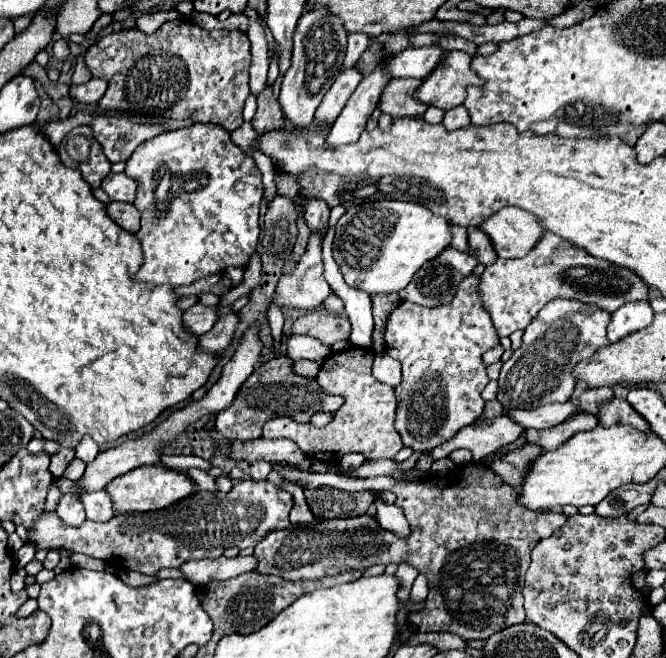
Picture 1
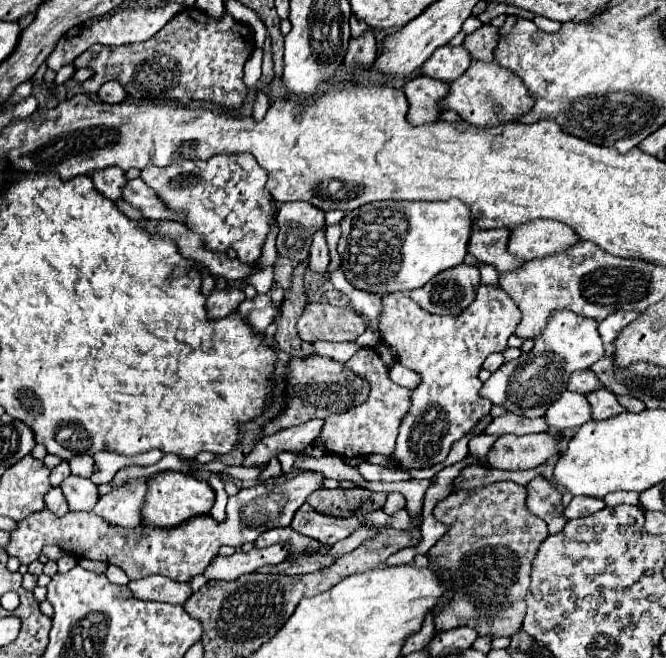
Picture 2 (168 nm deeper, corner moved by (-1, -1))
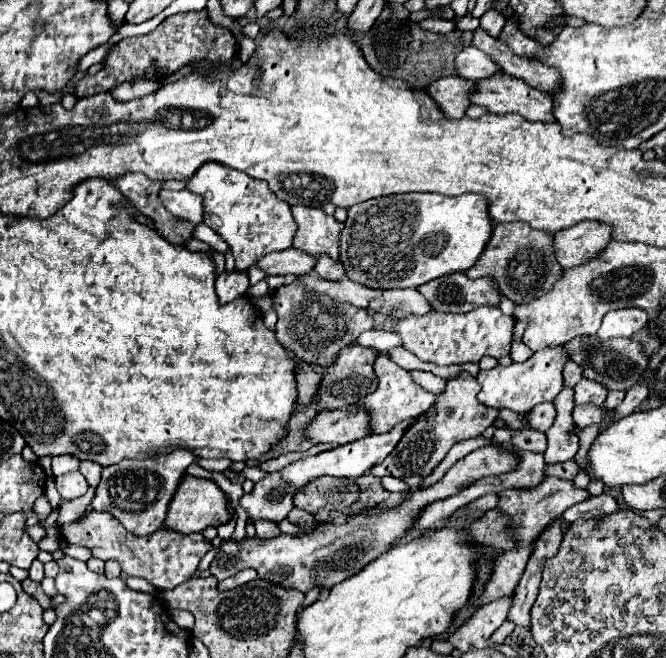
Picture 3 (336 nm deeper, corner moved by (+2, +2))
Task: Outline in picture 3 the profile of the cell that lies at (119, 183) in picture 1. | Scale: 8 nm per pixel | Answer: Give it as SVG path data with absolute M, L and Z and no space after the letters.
M183 189L183 191L161 191L159 193L159 199L161 203L173 211L175 217L181 217L185 221L191 221L195 225L203 223L203 203L201 203L201 197L199 195L193 195L191 191Z

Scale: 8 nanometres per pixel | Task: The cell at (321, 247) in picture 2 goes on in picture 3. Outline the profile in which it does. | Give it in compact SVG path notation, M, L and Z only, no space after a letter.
M325 255L317 259L315 271L321 279L329 279L329 281L341 281L345 277L345 269L339 263L335 263L331 257L325 257Z

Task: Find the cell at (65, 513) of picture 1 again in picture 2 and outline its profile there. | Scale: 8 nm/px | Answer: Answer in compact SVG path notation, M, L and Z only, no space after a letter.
M72 474L62 482L60 488L72 512L92 512L98 502L98 486L90 478Z

